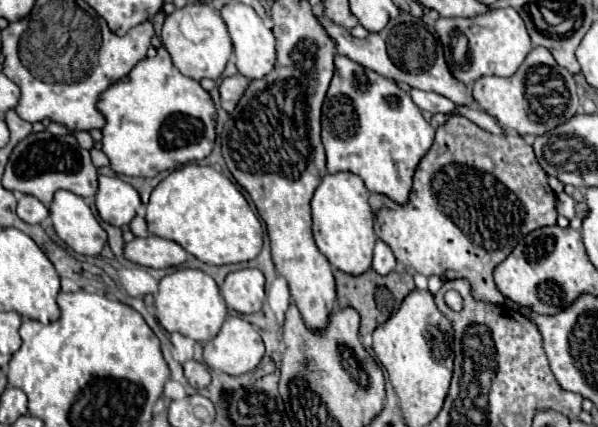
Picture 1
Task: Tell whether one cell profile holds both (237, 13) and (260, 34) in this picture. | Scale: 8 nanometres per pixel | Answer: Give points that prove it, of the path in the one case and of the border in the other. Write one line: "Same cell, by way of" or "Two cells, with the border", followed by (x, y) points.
Same cell, by way of (247, 27)

